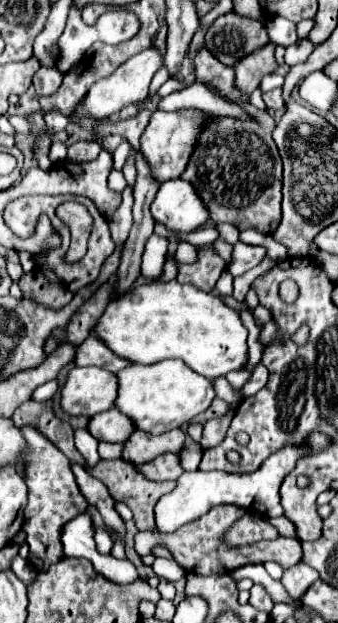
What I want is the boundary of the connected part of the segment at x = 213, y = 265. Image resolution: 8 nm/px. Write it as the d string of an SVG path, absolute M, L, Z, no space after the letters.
M201 245L197 251L197 261L191 265L177 263L177 281L195 283L203 291L213 291L219 275L225 271L227 261L215 251L213 245Z

